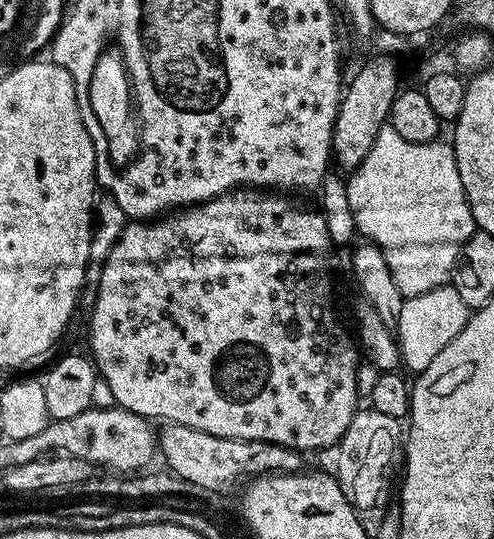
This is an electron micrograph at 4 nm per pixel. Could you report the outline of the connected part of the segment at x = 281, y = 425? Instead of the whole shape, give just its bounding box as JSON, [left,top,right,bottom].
[90,190,360,454]

